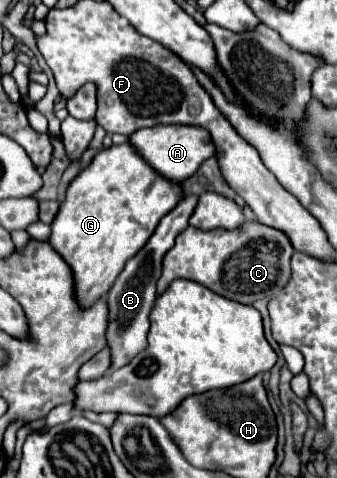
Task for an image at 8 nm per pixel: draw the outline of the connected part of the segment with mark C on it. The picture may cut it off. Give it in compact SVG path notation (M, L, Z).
M246 221L234 231L200 231L196 227L186 227L164 257L164 271L158 281L158 295L164 293L174 279L190 279L226 299L252 305L258 299L276 295L288 283L292 253L294 249L288 237L282 231L266 227L262 223Z

